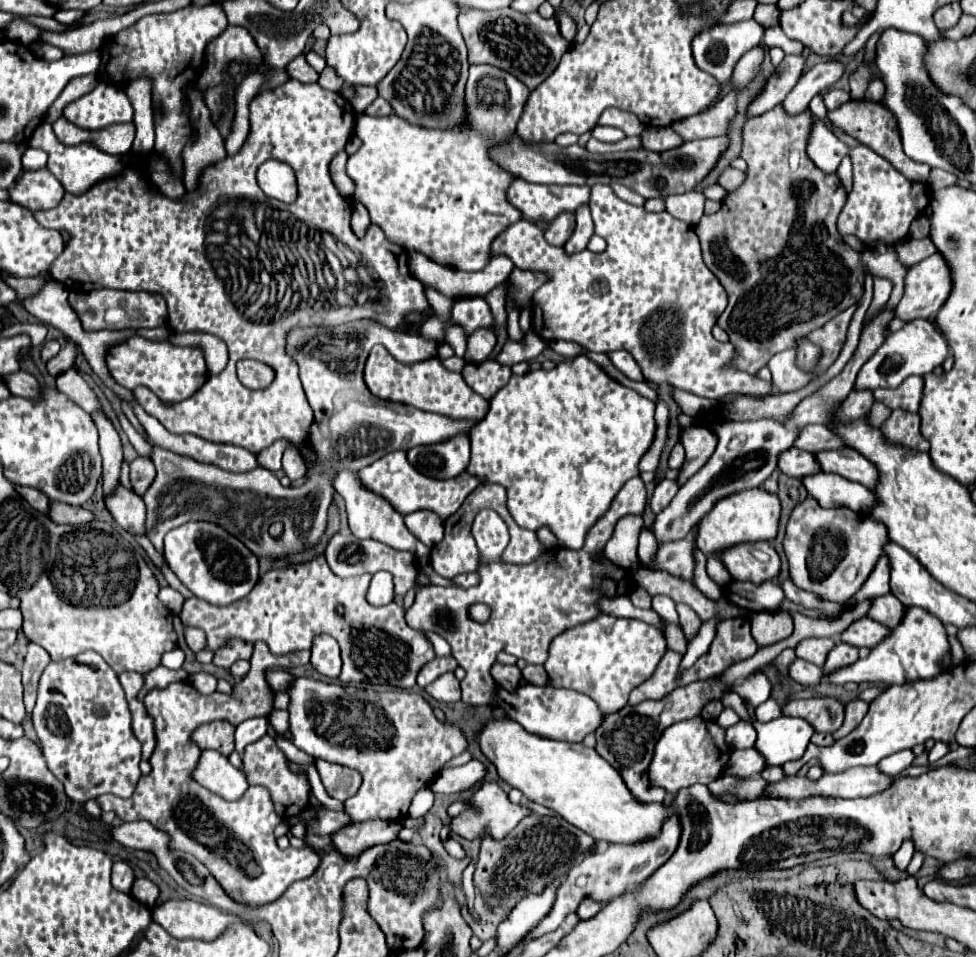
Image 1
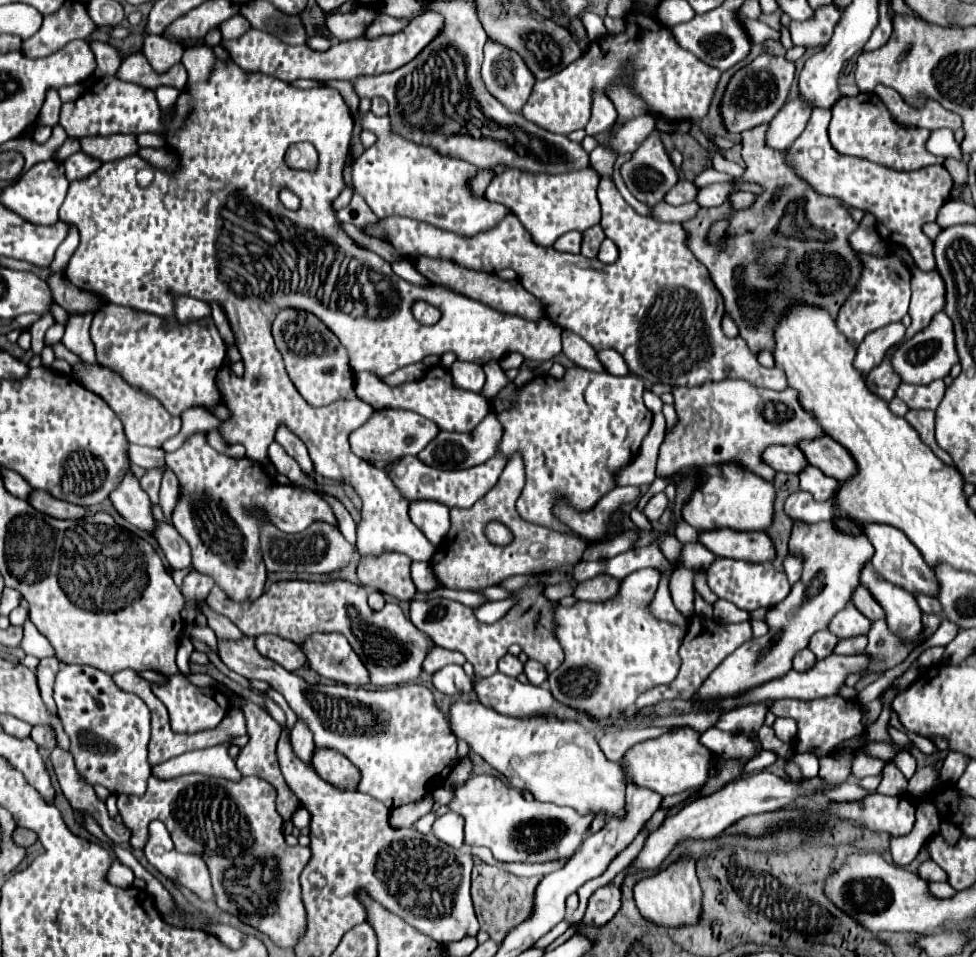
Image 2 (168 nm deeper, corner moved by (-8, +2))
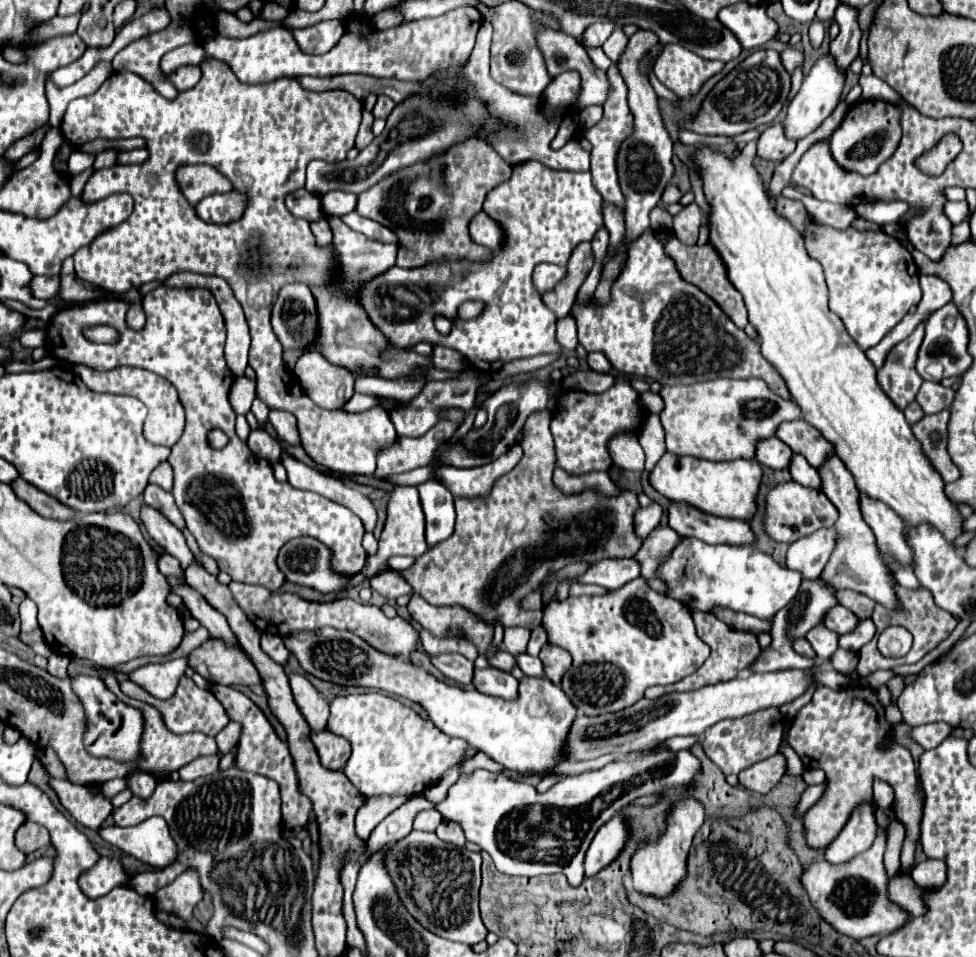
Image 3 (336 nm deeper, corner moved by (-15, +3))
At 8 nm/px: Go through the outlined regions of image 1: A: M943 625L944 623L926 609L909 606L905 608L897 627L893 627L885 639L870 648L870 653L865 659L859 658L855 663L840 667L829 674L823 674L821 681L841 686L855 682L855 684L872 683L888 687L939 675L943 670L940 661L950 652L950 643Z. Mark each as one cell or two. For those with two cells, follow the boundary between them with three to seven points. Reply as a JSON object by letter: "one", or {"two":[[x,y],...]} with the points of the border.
{"A":"one"}

